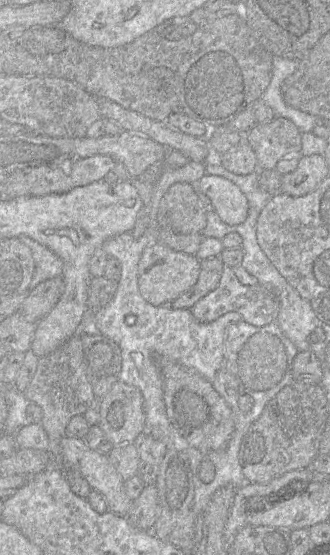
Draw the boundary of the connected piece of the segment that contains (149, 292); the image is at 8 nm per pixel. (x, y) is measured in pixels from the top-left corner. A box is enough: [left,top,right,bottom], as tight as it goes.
[138,243,200,307]

